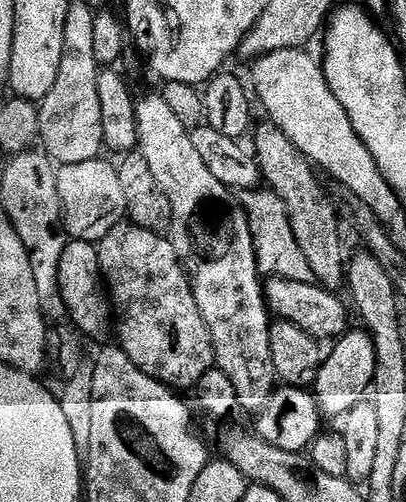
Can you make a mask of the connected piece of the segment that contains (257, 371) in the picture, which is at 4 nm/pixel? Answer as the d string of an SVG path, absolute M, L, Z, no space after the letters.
M162 94L139 95L135 99L135 113L139 138L137 151L145 157L145 161L149 161L149 170L153 177L157 177L157 185L171 206L169 238L179 263L191 281L197 309L201 309L201 317L205 317L215 350L215 367L225 373L229 381L233 381L240 408L244 412L257 413L275 390L277 376L273 365L273 349L269 345L273 319L267 309L265 283L261 278L247 215L233 198L232 188L217 181L217 177L205 169L205 161L201 161L201 156L193 146L189 128L181 125L181 120L169 110L169 105L165 105Z

